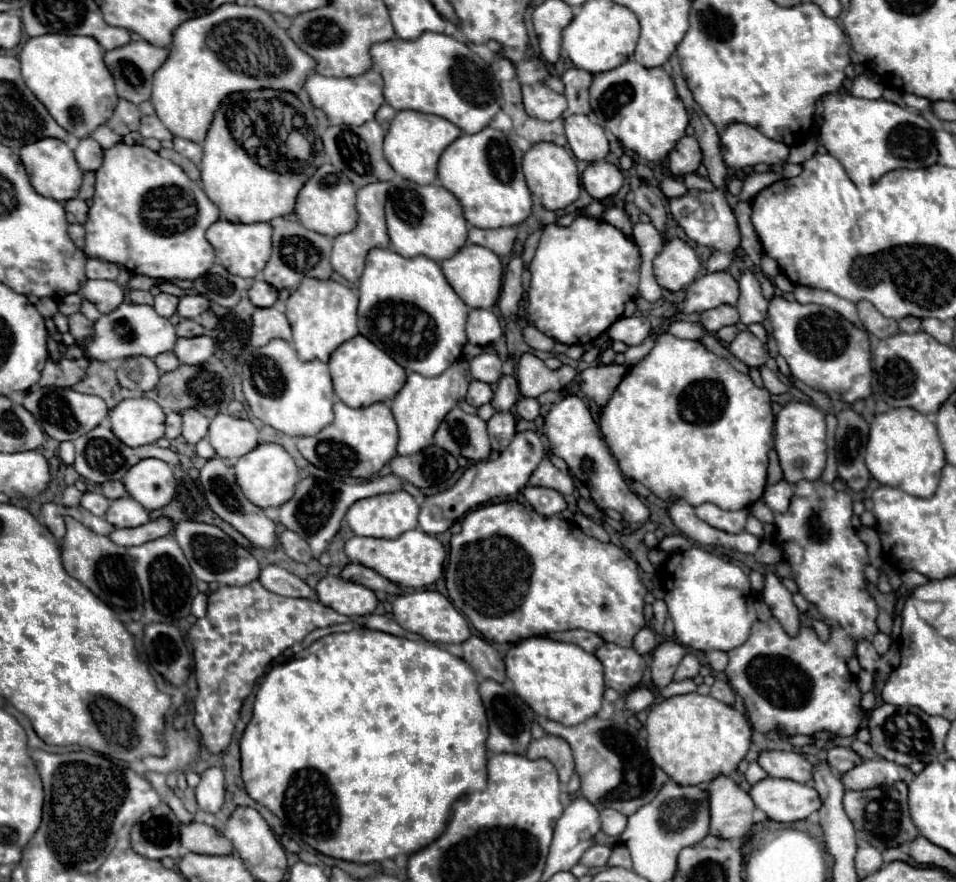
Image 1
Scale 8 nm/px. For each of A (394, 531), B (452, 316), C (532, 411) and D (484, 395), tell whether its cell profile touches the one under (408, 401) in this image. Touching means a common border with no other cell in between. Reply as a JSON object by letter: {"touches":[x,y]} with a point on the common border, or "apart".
{"A":"apart","B":{"touches":[437,374]},"C":"apart","D":{"touches":[467,388]}}

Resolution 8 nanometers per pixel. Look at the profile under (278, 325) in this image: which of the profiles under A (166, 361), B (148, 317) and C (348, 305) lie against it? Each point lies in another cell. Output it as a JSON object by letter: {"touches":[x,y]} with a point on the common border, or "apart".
{"A":"apart","B":"apart","C":{"touches":[285,315]}}

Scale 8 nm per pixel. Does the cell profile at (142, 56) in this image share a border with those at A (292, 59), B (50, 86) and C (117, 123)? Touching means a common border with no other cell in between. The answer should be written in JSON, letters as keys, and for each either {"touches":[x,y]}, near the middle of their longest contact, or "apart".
{"A":{"touches":[156,71]},"B":{"touches":[110,75]},"C":{"touches":[129,101]}}

